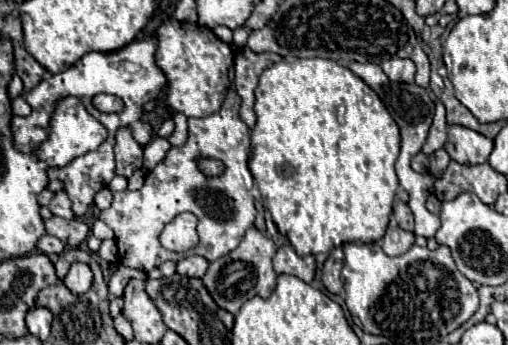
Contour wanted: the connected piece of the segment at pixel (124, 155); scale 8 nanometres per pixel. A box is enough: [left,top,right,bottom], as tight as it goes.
[116,126,142,178]

